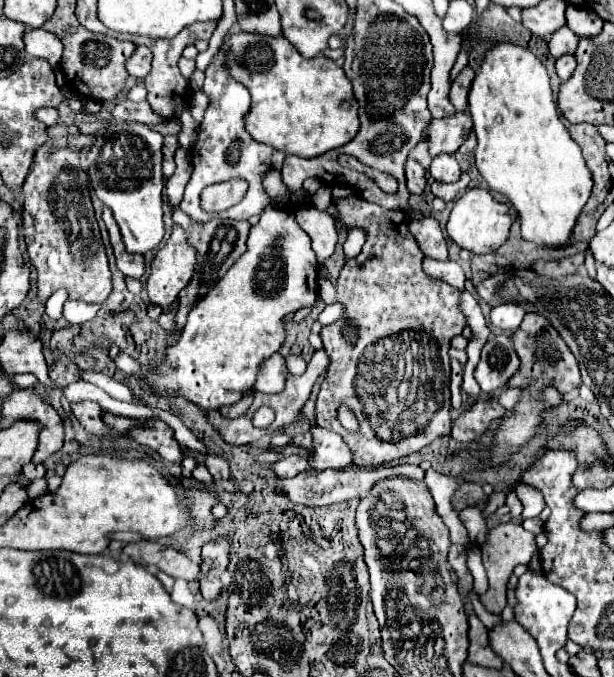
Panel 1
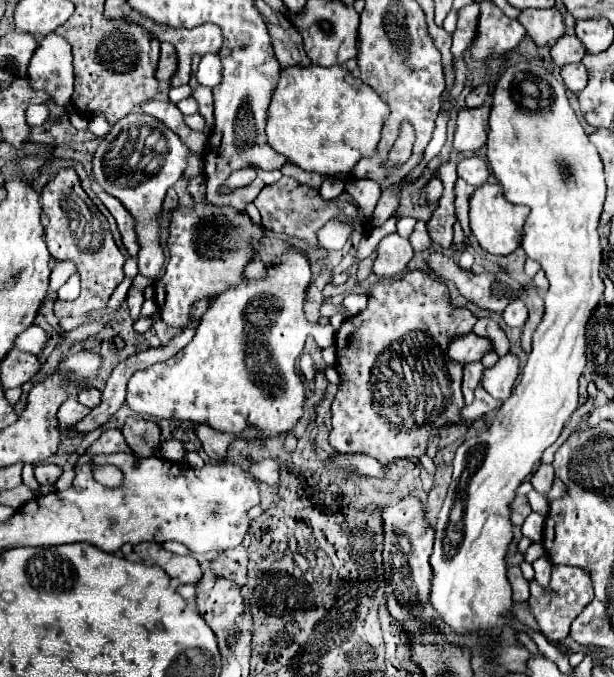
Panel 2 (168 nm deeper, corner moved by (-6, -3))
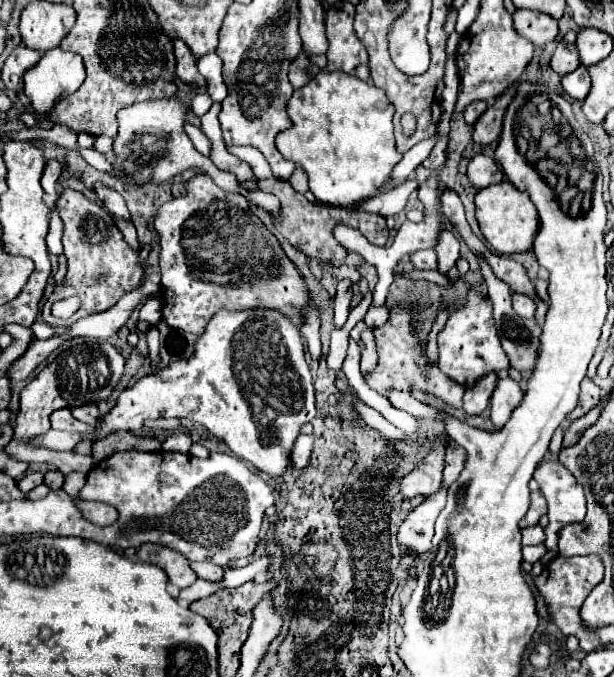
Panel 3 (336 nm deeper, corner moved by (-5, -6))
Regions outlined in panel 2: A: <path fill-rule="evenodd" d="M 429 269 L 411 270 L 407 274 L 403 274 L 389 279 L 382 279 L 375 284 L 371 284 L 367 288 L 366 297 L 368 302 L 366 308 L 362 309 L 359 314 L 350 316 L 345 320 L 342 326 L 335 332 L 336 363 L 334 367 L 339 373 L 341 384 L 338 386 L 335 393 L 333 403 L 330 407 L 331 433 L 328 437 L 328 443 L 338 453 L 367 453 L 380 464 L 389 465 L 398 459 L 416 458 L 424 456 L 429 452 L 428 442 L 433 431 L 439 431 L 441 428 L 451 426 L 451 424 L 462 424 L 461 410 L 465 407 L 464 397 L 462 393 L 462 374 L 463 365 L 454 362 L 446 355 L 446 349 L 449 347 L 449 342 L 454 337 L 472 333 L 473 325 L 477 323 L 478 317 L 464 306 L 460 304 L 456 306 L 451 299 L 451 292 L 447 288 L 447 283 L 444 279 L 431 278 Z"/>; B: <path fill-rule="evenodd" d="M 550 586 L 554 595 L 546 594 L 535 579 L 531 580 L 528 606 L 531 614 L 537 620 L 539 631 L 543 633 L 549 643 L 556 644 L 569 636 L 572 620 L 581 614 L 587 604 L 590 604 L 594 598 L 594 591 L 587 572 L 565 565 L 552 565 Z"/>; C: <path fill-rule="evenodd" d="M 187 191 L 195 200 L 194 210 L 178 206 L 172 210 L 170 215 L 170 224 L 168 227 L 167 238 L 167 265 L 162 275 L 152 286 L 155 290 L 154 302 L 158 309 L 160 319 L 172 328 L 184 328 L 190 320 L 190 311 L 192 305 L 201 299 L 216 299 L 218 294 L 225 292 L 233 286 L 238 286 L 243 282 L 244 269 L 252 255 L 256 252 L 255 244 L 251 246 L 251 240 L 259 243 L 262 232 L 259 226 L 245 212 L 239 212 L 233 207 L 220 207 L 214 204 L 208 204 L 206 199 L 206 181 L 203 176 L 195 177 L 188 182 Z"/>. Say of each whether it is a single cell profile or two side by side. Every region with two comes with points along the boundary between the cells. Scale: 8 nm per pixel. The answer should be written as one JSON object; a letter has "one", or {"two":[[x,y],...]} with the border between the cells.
{"A":"one","B":"one","C":"one"}

